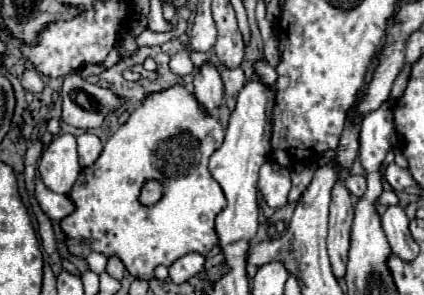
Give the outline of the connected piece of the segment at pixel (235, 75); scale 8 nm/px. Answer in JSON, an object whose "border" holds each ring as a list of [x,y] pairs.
{"border":[[[219,66],[219,72],[221,72],[223,84],[225,84],[225,106],[227,106],[229,110],[235,110],[237,94],[239,94],[239,90],[241,90],[241,88],[243,88],[243,84],[245,84],[243,70],[241,70],[241,68],[227,70],[225,66]]]}

